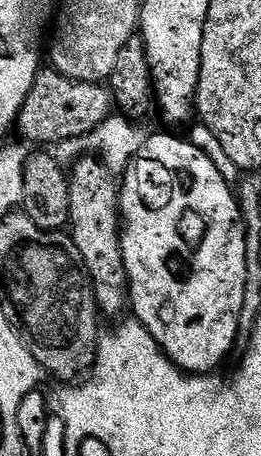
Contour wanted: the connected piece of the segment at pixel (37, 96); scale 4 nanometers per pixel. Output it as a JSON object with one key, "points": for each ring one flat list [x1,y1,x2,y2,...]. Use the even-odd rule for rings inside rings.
{"points":[[42,67,38,70,32,91,28,91,28,99,24,99,22,109,18,112,16,133,18,129,22,136,19,138,27,142,39,141,42,144,39,146,55,147,61,141,83,136,100,127,111,117,114,108,114,97,105,84,73,81,60,75,52,67]]}

